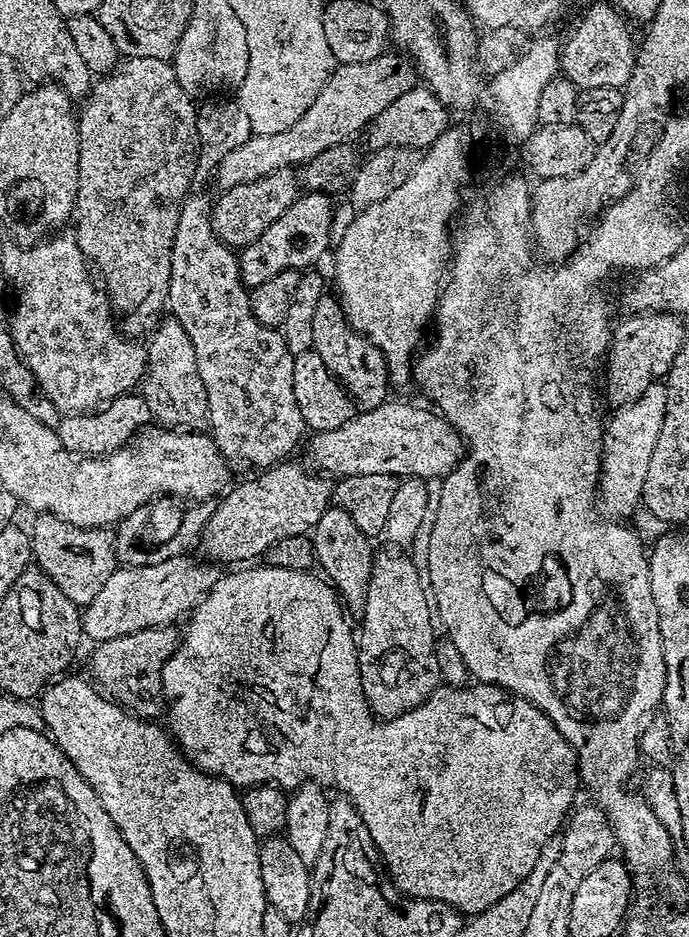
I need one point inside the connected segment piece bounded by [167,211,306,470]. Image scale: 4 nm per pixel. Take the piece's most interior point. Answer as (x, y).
(248, 371)

